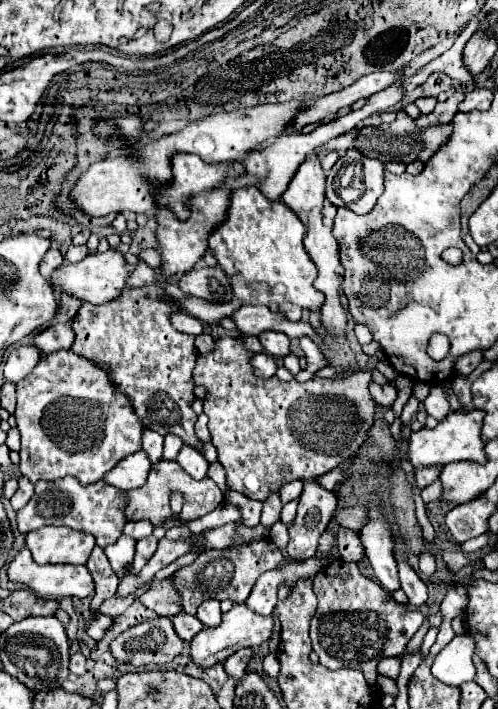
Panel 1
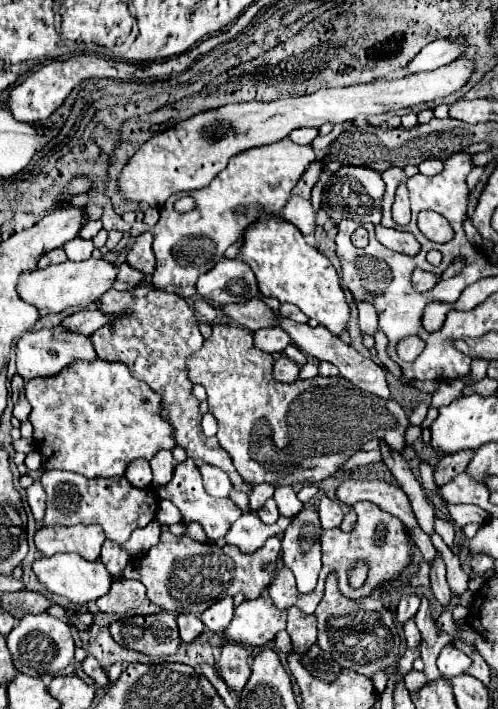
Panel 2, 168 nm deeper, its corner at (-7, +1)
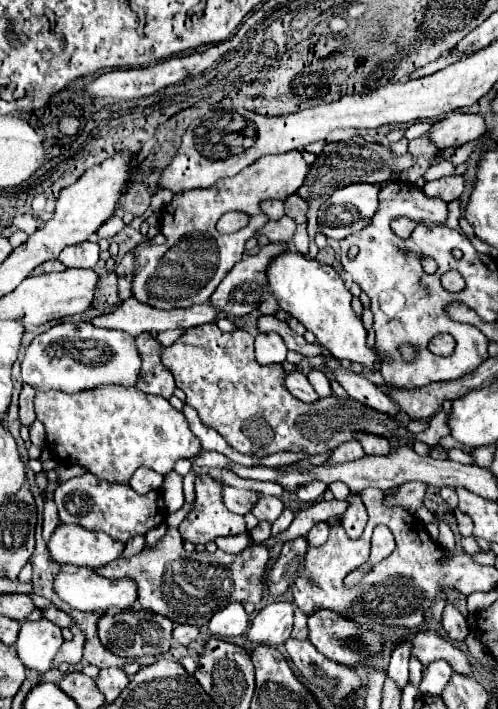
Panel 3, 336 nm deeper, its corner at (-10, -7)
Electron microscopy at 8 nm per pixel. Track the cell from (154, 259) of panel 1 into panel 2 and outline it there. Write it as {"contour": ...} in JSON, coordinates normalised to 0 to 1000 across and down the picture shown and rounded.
{"contour":[[[295,326],[271,337],[271,343],[255,354],[255,371],[291,388],[303,388],[311,382],[311,360],[303,351],[307,331]]]}

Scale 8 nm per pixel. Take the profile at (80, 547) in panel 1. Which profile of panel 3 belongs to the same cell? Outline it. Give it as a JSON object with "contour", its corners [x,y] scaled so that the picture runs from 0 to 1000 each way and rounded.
{"contour":[[[120,740],[100,766],[100,783],[124,797],[197,803],[249,777],[249,766],[221,760],[209,749],[181,749],[161,740]]]}

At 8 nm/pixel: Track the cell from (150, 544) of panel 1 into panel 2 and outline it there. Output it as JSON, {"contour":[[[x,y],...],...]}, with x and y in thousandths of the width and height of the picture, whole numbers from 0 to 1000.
{"contour":[[[331,749],[311,772],[303,772],[275,791],[259,791],[247,814],[283,819],[295,828],[295,845],[323,853],[331,862],[404,867],[420,859],[420,853],[444,848],[448,842],[472,842],[476,836],[488,836],[492,845],[524,842],[528,831],[548,817],[560,780],[564,763],[556,757],[540,757],[524,774],[496,783],[456,766],[400,766],[376,755],[351,757]]]}

